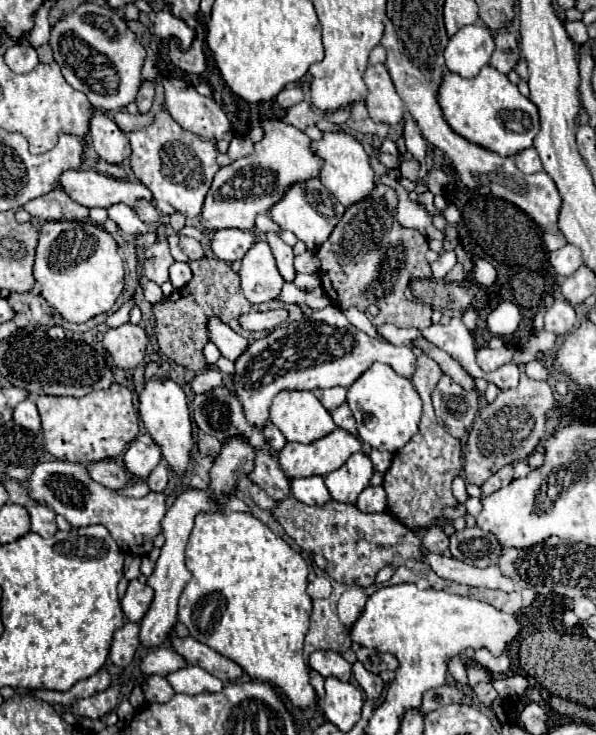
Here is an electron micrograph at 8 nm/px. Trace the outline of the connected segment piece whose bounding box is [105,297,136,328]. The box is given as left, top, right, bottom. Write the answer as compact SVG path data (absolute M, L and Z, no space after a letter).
M132 297L127 303L125 303L118 311L110 315L105 324L111 328L116 328L129 321L129 313L131 307L136 304L135 298Z

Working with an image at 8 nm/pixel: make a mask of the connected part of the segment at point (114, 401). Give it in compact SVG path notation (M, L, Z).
M113 383L105 391L93 391L81 399L39 395L35 405L41 415L41 431L45 437L45 451L55 459L93 463L115 459L139 433L139 415L133 405L131 391Z

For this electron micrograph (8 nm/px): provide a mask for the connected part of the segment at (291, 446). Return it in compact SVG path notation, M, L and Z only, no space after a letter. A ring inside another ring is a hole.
M337 427L329 435L313 441L313 443L287 443L279 451L279 465L287 473L289 479L295 477L311 477L311 475L327 475L339 469L353 453L363 453L363 443Z

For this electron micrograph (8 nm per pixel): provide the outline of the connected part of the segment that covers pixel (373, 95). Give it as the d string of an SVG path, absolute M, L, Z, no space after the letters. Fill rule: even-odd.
M383 63L369 65L363 79L369 89L369 93L365 97L369 117L375 123L387 123L387 125L399 123L405 109L403 109L403 101L399 99L395 87L393 87L387 67Z

